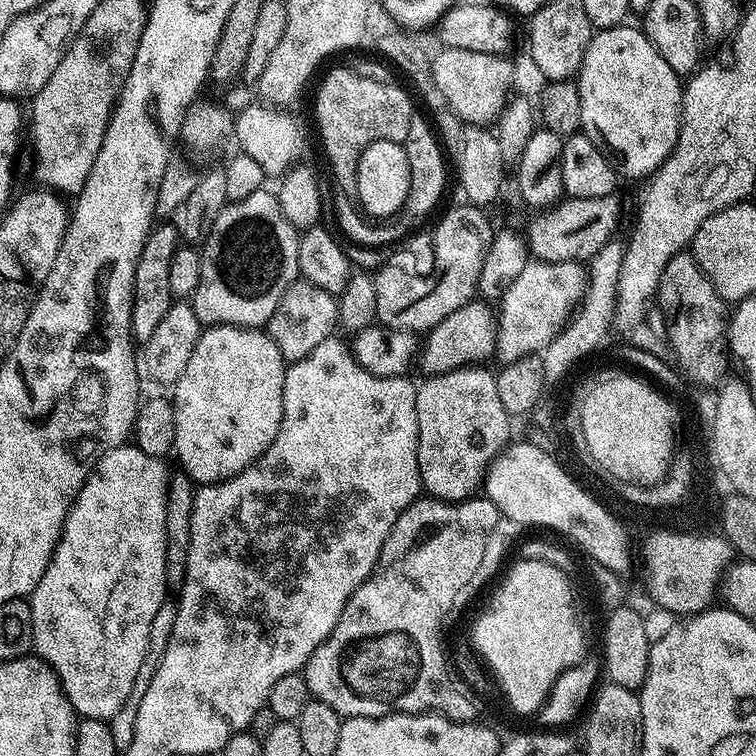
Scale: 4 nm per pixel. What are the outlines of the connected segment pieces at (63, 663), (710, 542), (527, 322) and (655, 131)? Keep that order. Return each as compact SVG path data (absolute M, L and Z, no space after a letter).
M121 446L107 452L97 462L95 470L88 476L78 498L73 502L64 523L58 546L50 558L50 566L46 566L46 574L42 574L38 586L30 597L34 614L32 647L35 655L51 664L56 671L56 676L60 679L60 685L66 698L72 703L72 711L76 713L77 717L85 720L111 721L112 716L128 700L148 653L150 626L154 626L154 614L158 614L158 610L166 603L167 596L164 595L169 595L170 592L166 582L166 494L168 493L170 472L169 469L164 469L164 463L165 461L161 457L142 454L142 450L135 446Z
M676 530L680 532L656 532L648 541L644 544L644 568L648 571L648 592L652 595L652 600L660 608L665 608L668 612L673 612L673 617L683 618L686 616L697 616L700 612L706 612L709 608L713 607L715 598L717 599L718 593L722 588L722 581L724 579L725 573L728 571L730 565L734 560L734 549L731 544L728 543L722 537L714 538L694 538L692 533L689 530Z
M533 259L498 301L495 359L506 365L518 362L518 358L543 353L548 343L572 319L587 291L588 268L581 261L546 262Z
M628 27L605 28L592 37L580 67L586 89L580 94L580 126L621 177L643 181L659 170L678 142L684 88L643 31Z

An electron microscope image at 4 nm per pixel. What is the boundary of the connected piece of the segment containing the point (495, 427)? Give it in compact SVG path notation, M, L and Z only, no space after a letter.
M473 366L430 376L416 389L418 470L423 491L429 497L449 502L475 497L493 460L509 443L510 417L498 398L495 375L486 369Z

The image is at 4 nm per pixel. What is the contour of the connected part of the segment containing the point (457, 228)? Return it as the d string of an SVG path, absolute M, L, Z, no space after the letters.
M476 206L452 208L440 220L436 233L431 233L432 272L427 276L418 276L406 270L401 276L395 276L390 269L381 267L374 276L374 302L376 303L376 320L383 327L394 330L406 330L417 334L427 333L429 328L438 326L442 318L450 318L454 310L466 306L477 295L482 274L482 262L486 262L486 250L494 235L494 228L488 225L481 209Z

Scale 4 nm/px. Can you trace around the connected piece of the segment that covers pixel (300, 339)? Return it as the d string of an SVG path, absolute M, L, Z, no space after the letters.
M303 278L296 279L286 294L282 294L278 306L274 306L274 314L270 314L266 331L274 346L278 346L284 361L306 358L306 354L310 354L318 342L337 331L336 301L337 297L333 293L322 290L322 286L314 286Z

